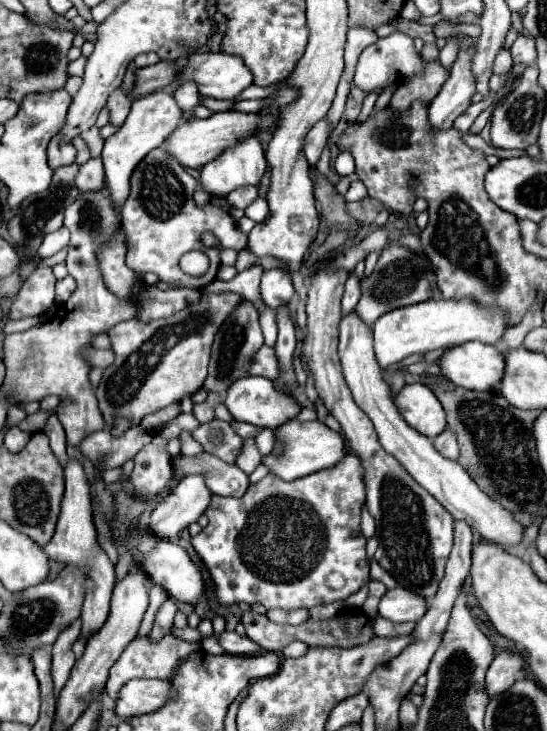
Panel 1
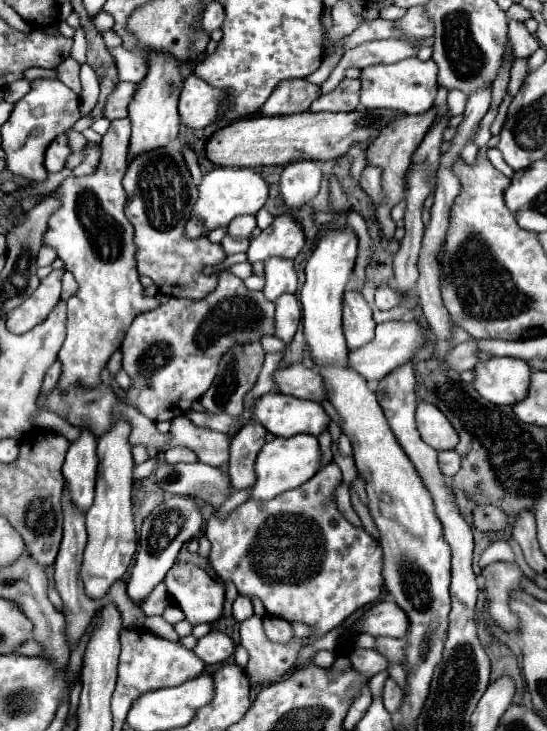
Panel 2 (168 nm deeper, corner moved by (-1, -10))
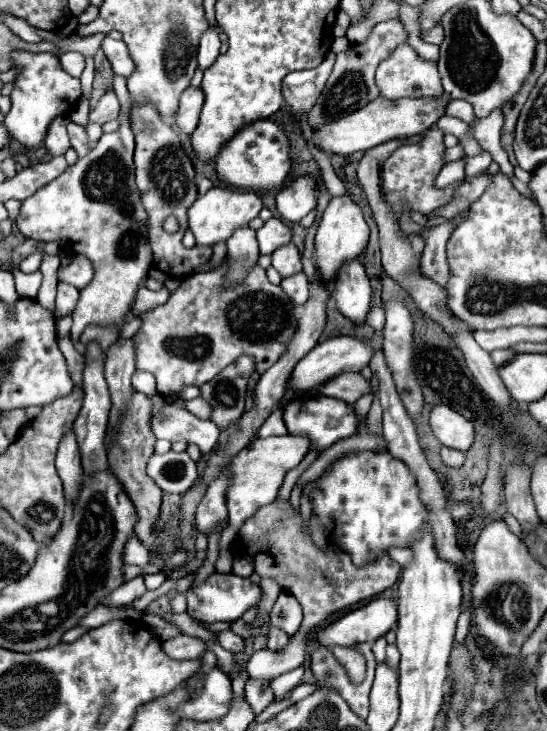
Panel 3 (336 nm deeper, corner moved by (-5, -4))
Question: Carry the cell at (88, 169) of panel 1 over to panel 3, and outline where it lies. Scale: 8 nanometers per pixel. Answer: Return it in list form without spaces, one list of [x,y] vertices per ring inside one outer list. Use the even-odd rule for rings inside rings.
[[[70,122],[68,124],[68,134],[70,134],[70,144],[72,148],[78,152],[78,158],[84,158],[90,150],[90,140],[88,140],[88,134],[82,126]]]

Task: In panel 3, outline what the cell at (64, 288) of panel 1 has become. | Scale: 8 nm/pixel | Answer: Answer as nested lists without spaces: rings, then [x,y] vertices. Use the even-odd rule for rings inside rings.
[[[72,256],[70,264],[58,276],[60,276],[58,278],[60,282],[68,282],[68,284],[76,286],[78,290],[82,290],[92,280],[92,264],[84,256]]]

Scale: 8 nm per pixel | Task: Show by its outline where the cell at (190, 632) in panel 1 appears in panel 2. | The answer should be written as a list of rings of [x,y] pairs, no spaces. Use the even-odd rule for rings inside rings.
[[[160,616],[147,617],[144,622],[144,627],[149,632],[156,634],[157,636],[166,638],[172,641],[179,641],[180,637],[174,630],[174,627],[167,623]]]

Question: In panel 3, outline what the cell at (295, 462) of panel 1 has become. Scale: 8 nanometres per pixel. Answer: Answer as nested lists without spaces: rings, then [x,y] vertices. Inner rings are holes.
[[[276,436],[276,438],[256,438],[250,446],[240,450],[234,460],[232,460],[232,484],[226,492],[226,502],[228,502],[228,526],[224,528],[220,536],[220,558],[216,562],[218,572],[232,572],[232,554],[228,552],[230,542],[236,538],[236,530],[240,524],[252,516],[260,506],[266,506],[276,500],[278,490],[284,482],[284,476],[288,470],[296,468],[304,456],[310,452],[310,442],[306,436]]]

